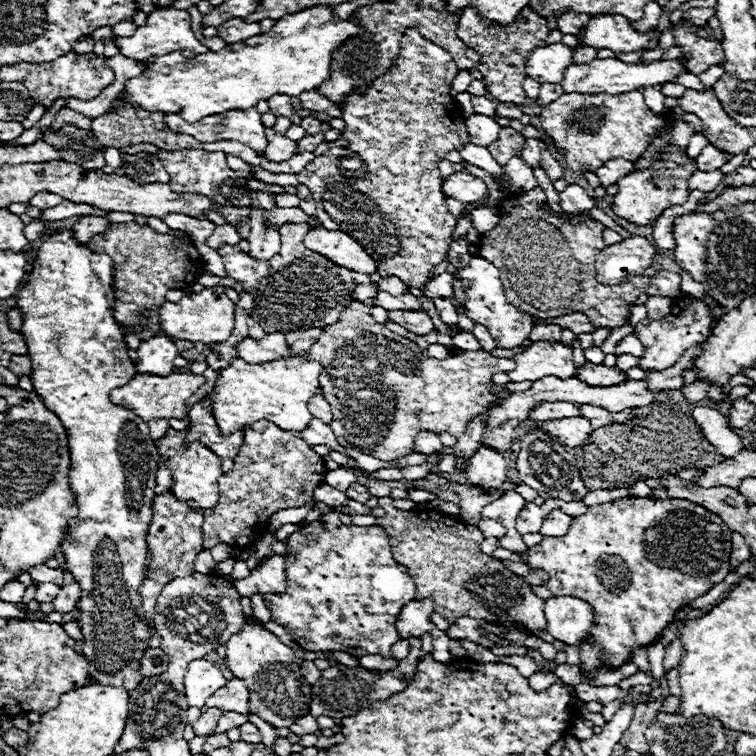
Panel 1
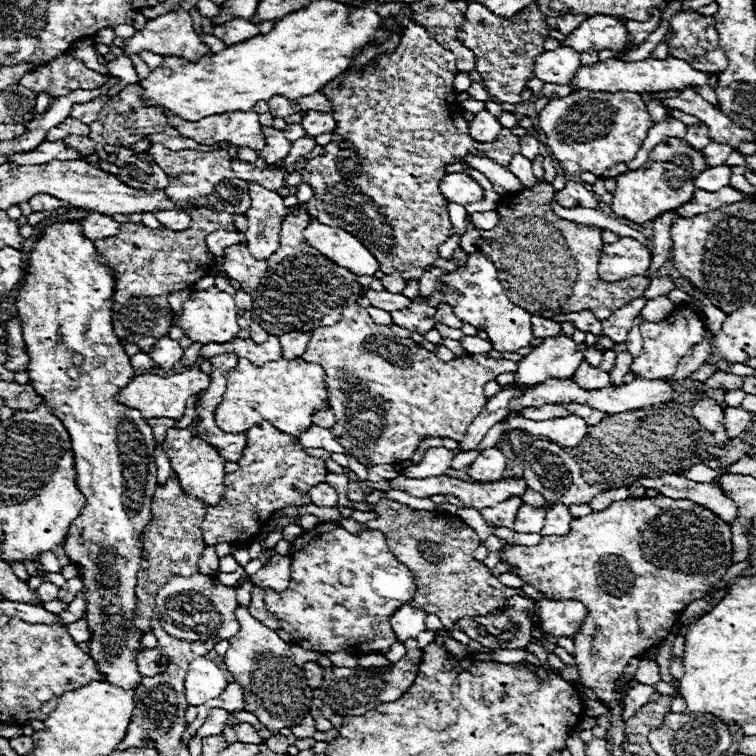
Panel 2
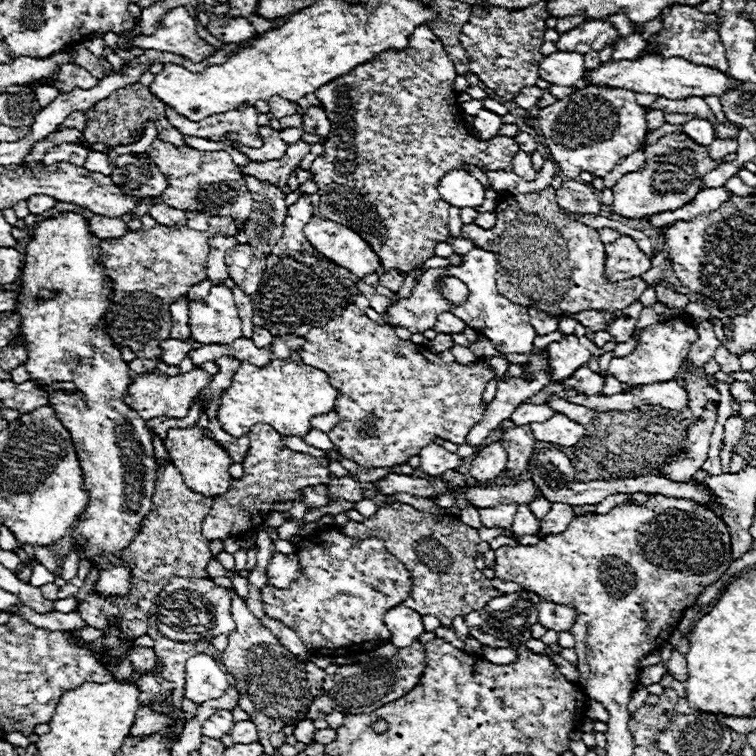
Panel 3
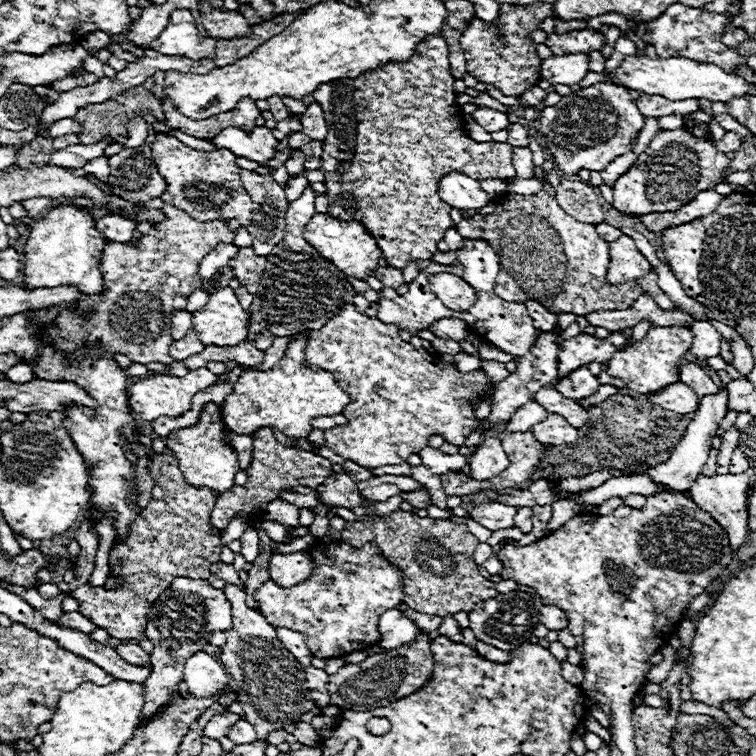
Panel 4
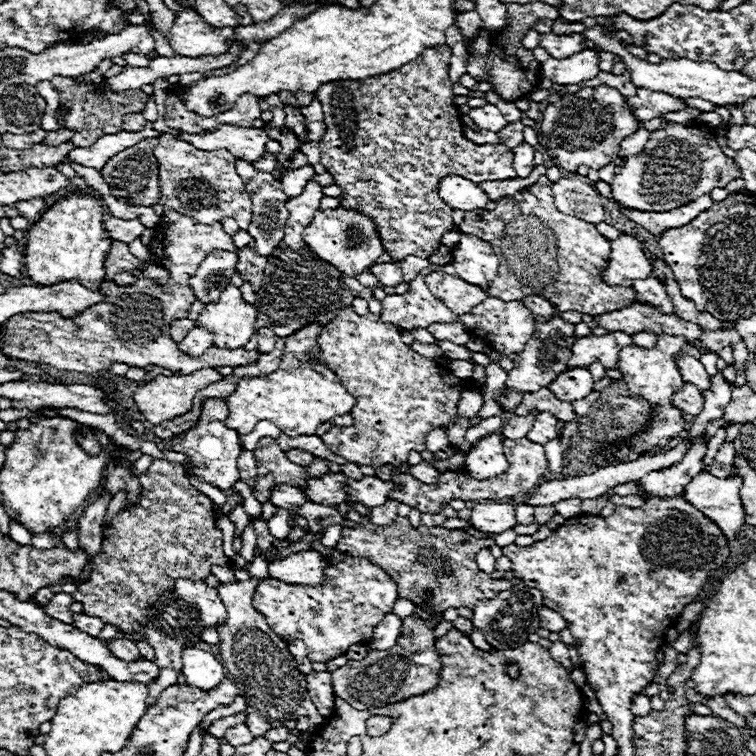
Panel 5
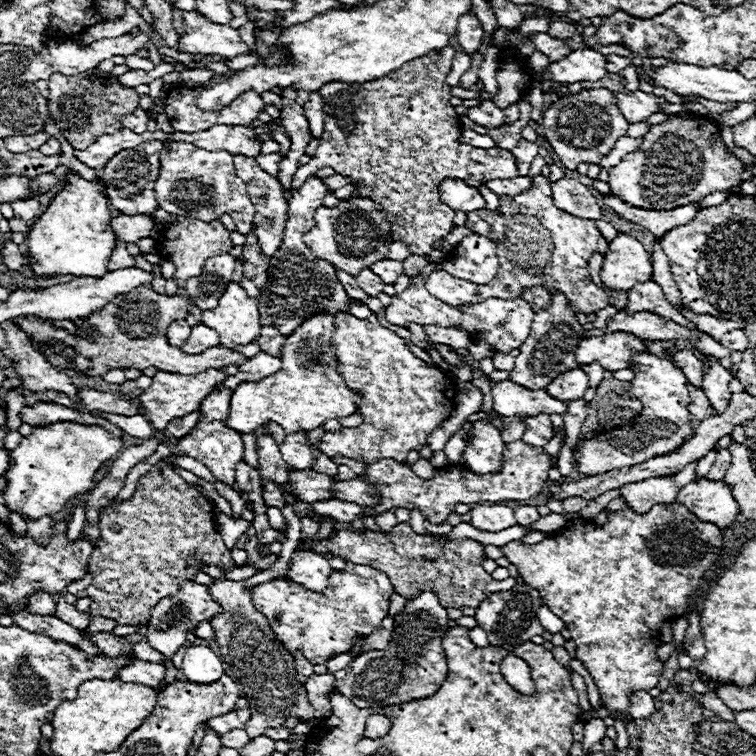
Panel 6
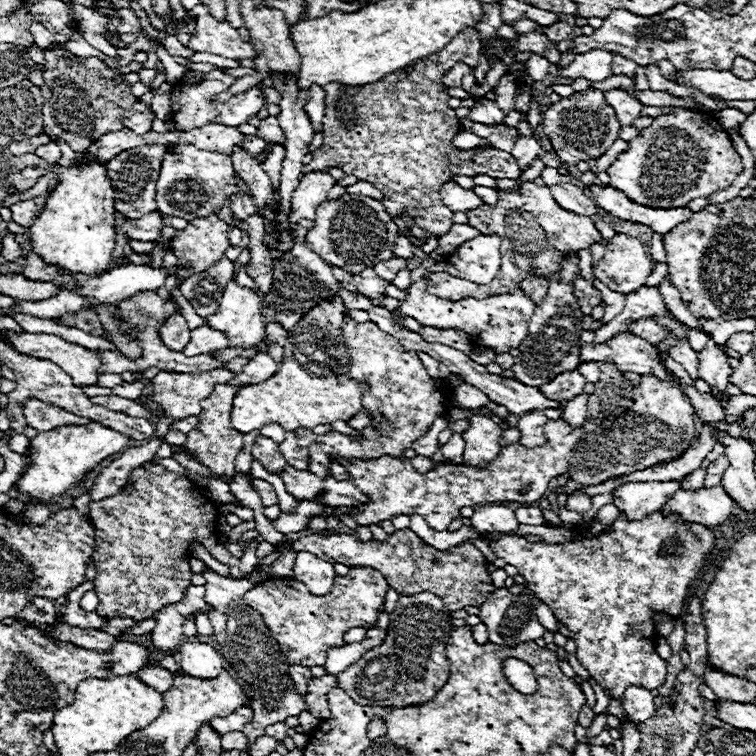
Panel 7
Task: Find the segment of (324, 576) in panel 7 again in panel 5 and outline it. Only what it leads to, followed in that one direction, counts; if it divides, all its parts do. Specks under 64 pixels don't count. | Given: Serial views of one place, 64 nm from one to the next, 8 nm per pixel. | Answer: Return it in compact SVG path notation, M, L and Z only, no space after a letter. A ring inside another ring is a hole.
M316 550L292 552L286 558L270 562L270 578L286 584L318 584L324 572L324 556Z

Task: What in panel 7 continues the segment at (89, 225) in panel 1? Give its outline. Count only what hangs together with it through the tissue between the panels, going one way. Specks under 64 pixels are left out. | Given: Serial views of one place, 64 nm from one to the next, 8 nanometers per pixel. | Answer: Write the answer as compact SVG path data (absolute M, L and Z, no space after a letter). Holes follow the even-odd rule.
M158 212L146 214L138 220L130 220L130 218L122 218L122 232L126 234L128 240L142 240L142 242L160 242L160 230L162 230L162 220Z

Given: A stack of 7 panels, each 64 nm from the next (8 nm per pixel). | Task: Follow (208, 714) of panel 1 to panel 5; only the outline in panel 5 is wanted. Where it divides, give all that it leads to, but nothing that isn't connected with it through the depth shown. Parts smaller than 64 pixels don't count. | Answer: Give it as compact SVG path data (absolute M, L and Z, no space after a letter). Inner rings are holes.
M240 712L240 714L234 714L234 716L226 716L226 718L214 720L214 722L208 726L206 734L214 736L214 738L224 738L226 730L232 728L232 724L240 724L240 722L246 722L246 712Z

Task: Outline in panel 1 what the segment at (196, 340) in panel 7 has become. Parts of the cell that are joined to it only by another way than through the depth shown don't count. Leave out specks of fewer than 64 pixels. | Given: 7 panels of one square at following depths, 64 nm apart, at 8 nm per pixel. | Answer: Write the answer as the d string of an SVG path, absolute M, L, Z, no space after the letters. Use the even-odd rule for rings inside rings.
M156 336L152 340L142 340L138 352L136 372L152 376L168 376L174 370L174 358L180 354L174 342L166 336Z

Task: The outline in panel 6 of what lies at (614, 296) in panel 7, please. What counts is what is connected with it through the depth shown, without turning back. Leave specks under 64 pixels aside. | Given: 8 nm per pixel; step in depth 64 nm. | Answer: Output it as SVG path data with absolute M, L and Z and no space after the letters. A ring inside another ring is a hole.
M594 253L589 262L589 272L592 281L600 288L605 288L605 285L601 282L599 277L599 271L603 262L603 255ZM606 307L605 309L600 310L597 312L597 317L595 321L592 323L595 328L604 329L606 328L606 324L608 323L608 320L614 316L617 312L619 312L620 309L616 307Z

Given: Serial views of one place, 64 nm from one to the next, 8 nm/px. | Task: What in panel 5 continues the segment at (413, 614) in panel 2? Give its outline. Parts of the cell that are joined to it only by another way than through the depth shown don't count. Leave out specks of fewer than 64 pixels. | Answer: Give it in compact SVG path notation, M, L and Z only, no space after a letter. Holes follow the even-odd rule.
M388 612L382 618L382 622L376 626L374 638L368 642L368 648L372 648L372 650L388 650L388 648L396 646L400 634L402 634L402 620L394 612Z

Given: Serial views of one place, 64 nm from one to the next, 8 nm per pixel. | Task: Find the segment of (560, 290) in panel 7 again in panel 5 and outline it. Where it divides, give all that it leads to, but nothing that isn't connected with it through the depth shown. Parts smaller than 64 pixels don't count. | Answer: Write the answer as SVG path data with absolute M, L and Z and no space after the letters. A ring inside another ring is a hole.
M556 310L556 320L550 322L542 322L536 320L536 336L532 336L532 340L528 340L528 348L524 348L524 352L520 356L516 356L514 360L514 368L508 372L508 378L504 382L504 386L510 390L508 396L500 396L498 404L502 410L512 410L522 402L522 394L524 392L538 392L544 386L550 386L558 374L562 374L566 370L566 362L568 362L568 344L572 344L572 340L576 340L572 336L574 326L564 322L560 318L560 312Z

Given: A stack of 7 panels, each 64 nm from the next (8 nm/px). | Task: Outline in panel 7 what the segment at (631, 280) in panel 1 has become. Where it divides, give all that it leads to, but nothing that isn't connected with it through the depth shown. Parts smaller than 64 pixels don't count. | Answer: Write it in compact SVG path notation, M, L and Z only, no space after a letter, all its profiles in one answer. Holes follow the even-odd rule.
M542 178L526 182L520 190L516 192L498 192L498 204L496 208L484 206L468 212L468 224L482 234L498 234L502 240L500 256L502 256L502 266L498 276L486 284L480 286L468 280L453 277L444 272L434 272L426 278L428 292L434 296L440 296L444 300L462 300L462 298L488 298L488 296L498 296L498 294L508 294L516 288L520 288L520 282L528 278L530 274L542 276L550 280L558 270L562 270L562 260L568 254L578 254L584 248L590 248L592 244L600 242L606 244L600 232L596 230L594 222L586 216L576 216L574 212L568 212L560 208L552 194L550 188L544 184ZM556 252L556 260L554 260ZM580 274L574 280L574 296L578 298L580 310L582 310L582 314L584 315L591 315L592 308L598 306L598 304L602 304L600 292L584 276L580 276Z

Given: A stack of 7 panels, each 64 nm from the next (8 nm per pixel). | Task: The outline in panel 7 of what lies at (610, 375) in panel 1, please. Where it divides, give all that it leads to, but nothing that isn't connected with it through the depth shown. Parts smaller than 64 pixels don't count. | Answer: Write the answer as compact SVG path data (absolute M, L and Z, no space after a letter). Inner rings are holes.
M576 370L576 372L562 372L560 376L556 376L554 380L550 380L548 384L544 384L544 388L540 388L540 392L544 392L544 396L548 396L550 400L572 400L576 396L582 394L586 384L586 378Z

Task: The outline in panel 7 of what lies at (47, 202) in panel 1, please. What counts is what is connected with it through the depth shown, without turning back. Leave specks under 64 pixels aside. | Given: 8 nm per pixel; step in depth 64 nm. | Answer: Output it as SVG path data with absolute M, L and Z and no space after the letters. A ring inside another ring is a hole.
M34 200L16 202L16 204L10 206L10 210L12 210L12 220L18 222L18 224L22 224L22 226L26 226L26 228L28 228L28 226L34 222L34 218L40 214L40 210L38 210L38 206L36 206Z

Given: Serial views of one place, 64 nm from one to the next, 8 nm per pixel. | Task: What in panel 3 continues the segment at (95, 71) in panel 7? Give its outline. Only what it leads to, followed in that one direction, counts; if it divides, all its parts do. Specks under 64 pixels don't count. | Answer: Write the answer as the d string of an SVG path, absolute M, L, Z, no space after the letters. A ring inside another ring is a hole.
M140 82L128 86L128 88L120 88L120 92L116 92L116 96L108 96L108 100L102 100L100 104L96 104L94 108L90 108L86 114L88 114L88 126L84 130L84 140L90 142L90 144L96 144L96 142L102 142L106 146L124 146L124 144L130 144L130 142L136 142L138 140L138 132L144 132L144 126L148 124L148 120L154 122L154 126L162 132L162 130L168 130L168 144L174 144L174 146L186 146L184 142L184 136L172 128L164 116L164 110L166 106L160 104L160 100L156 100L146 86L142 86Z

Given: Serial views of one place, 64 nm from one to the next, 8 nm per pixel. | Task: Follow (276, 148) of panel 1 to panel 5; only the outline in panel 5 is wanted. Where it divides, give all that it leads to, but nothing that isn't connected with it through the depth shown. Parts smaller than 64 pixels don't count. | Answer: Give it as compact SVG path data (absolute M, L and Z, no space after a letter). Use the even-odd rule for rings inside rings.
M224 124L216 132L206 132L204 136L180 134L186 142L194 144L196 148L228 148L232 156L256 162L266 154L266 144L270 142L268 132L264 128L240 128L232 124Z

